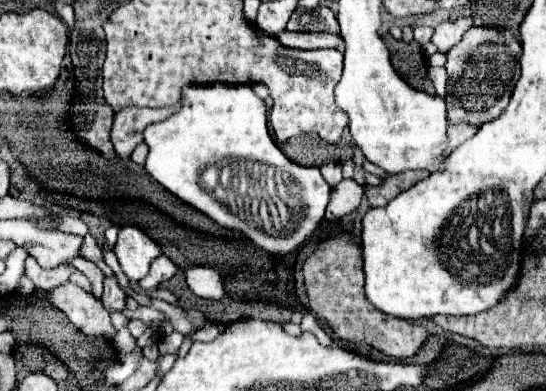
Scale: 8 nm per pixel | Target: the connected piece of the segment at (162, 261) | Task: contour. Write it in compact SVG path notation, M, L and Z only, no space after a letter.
M158 256L154 262L152 262L152 266L150 266L150 274L144 278L144 280L140 280L140 286L144 288L144 290L154 290L154 288L158 288L162 282L166 282L166 280L170 280L174 274L176 274L176 266L174 266L174 262L168 258L168 256Z

